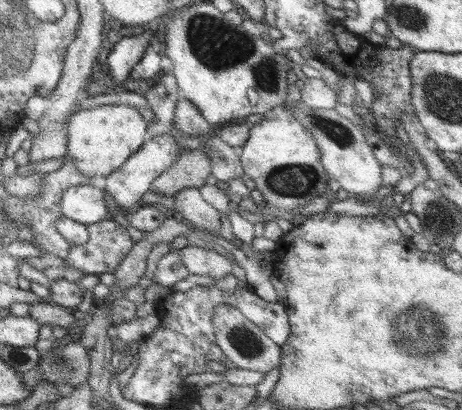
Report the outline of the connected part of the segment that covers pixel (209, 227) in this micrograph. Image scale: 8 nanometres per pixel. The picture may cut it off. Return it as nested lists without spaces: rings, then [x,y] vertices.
[[[199,188],[181,189],[174,197],[175,216],[187,221],[197,231],[219,235],[220,212],[204,201]]]

